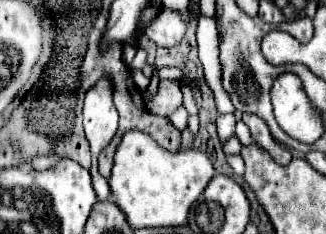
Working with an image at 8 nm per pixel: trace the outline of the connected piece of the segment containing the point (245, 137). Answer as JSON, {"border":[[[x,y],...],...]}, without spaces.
{"border":[[[243,120],[237,122],[237,134],[235,134],[235,136],[239,138],[239,142],[241,142],[243,146],[259,146],[259,144],[251,138],[251,132],[249,132],[249,128],[247,128],[247,124],[245,124]]]}

